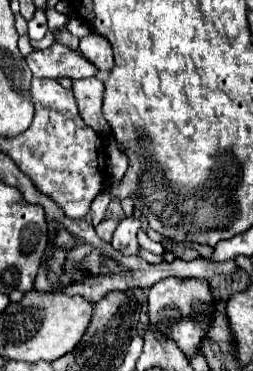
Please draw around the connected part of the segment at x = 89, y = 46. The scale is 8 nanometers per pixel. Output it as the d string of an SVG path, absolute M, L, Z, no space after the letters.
M88 32L82 40L80 40L80 48L78 48L90 62L94 62L100 72L110 72L114 66L114 54L112 54L112 44L94 32Z

